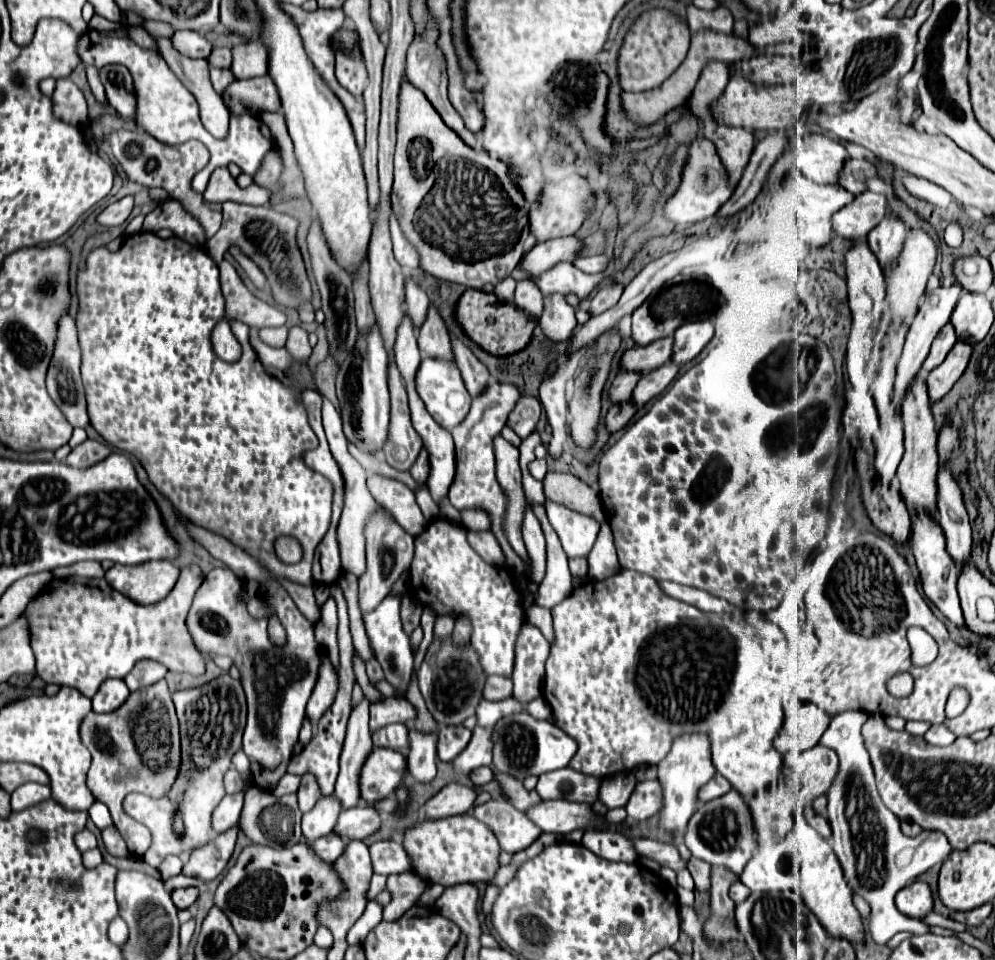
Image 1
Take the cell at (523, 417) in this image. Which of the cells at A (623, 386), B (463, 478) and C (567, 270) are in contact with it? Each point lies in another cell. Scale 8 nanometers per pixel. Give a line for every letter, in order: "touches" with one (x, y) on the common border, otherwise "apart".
A: apart
B: touches (512, 409)
C: apart

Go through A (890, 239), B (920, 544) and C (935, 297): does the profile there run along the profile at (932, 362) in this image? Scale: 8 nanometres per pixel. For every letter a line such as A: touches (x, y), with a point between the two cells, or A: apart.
A: apart
B: apart
C: touches (930, 346)

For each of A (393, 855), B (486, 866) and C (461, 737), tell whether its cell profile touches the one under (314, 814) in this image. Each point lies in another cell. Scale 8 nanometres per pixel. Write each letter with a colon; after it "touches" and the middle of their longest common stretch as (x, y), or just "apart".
A: apart
B: apart
C: apart

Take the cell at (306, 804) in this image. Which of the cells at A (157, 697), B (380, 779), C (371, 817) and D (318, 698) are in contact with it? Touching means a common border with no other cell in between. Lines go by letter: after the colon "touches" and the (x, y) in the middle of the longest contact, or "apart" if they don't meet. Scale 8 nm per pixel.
A: apart
B: apart
C: apart
D: apart

